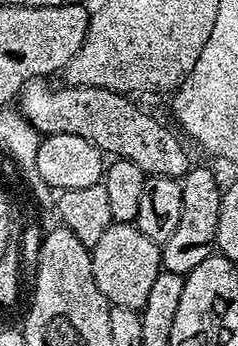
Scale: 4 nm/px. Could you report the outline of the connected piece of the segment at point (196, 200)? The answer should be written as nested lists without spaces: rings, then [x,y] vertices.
[[[195,168],[192,172],[184,171],[181,176],[183,185],[179,188],[179,217],[175,220],[175,229],[166,233],[167,241],[157,252],[157,260],[162,271],[171,272],[175,277],[187,275],[197,262],[201,262],[209,254],[210,245],[215,236],[215,216],[219,208],[221,195],[220,185],[215,185],[211,172],[207,168]]]

